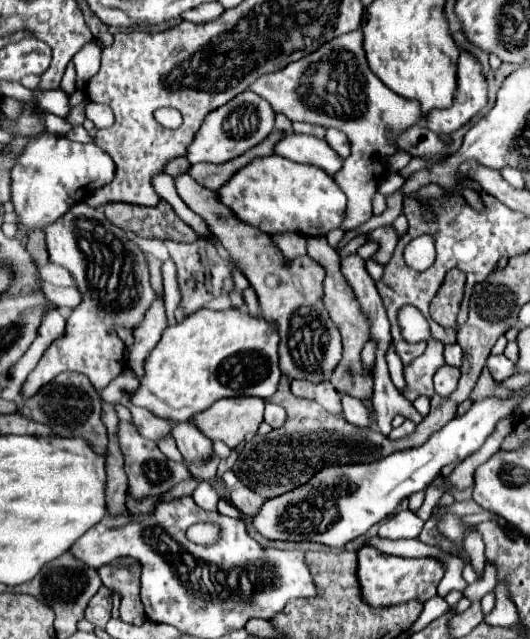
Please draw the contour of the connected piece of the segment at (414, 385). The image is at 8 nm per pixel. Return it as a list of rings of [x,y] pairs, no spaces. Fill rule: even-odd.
[[[428,340],[428,348],[418,360],[414,360],[410,366],[404,368],[404,378],[406,378],[406,390],[404,396],[414,402],[418,396],[432,396],[432,376],[434,372],[442,366],[442,350],[444,344],[438,344],[436,340]]]

